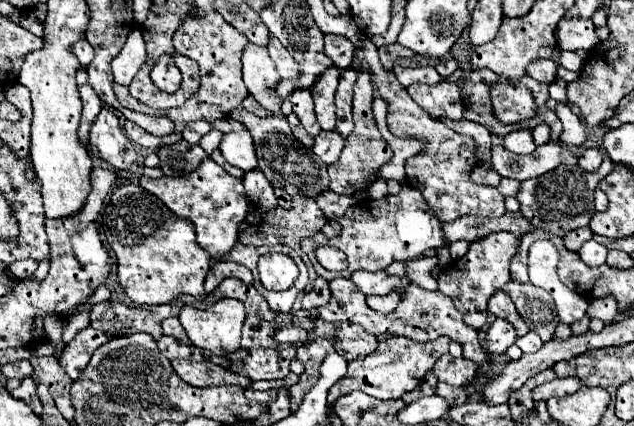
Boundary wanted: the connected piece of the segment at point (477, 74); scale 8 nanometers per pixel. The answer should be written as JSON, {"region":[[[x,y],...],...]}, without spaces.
{"region":[[[472,69],[464,75],[464,99],[468,101],[466,119],[482,123],[482,119],[496,119],[490,109],[490,85],[500,77],[490,69]]]}

